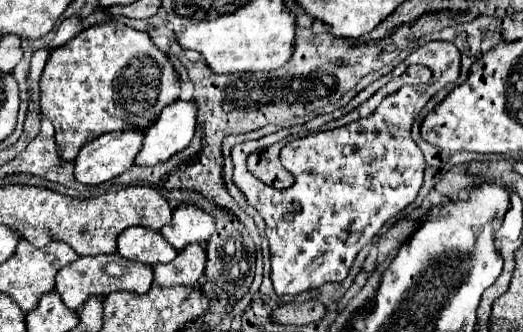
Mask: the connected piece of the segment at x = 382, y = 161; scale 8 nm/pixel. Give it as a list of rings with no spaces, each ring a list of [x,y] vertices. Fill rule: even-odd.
[[[435,40],[419,46],[405,60],[425,60],[425,66],[431,68],[433,72],[431,82],[423,86],[405,86],[395,94],[389,94],[377,106],[377,110],[367,118],[359,118],[357,122],[351,122],[335,130],[289,140],[281,150],[281,164],[295,176],[295,184],[291,188],[275,190],[273,186],[263,184],[261,180],[257,180],[253,174],[247,172],[247,156],[257,148],[261,148],[261,144],[271,144],[271,136],[233,146],[231,150],[231,158],[235,166],[233,180],[247,196],[249,204],[257,208],[257,212],[263,216],[267,224],[265,234],[269,238],[269,250],[271,250],[271,280],[279,296],[299,294],[309,288],[319,288],[325,282],[345,280],[357,252],[371,242],[371,238],[383,228],[383,224],[391,216],[403,212],[409,204],[415,202],[417,192],[423,184],[425,158],[421,148],[411,138],[411,124],[433,94],[437,94],[443,86],[457,80],[461,68],[461,54],[455,44]]]

